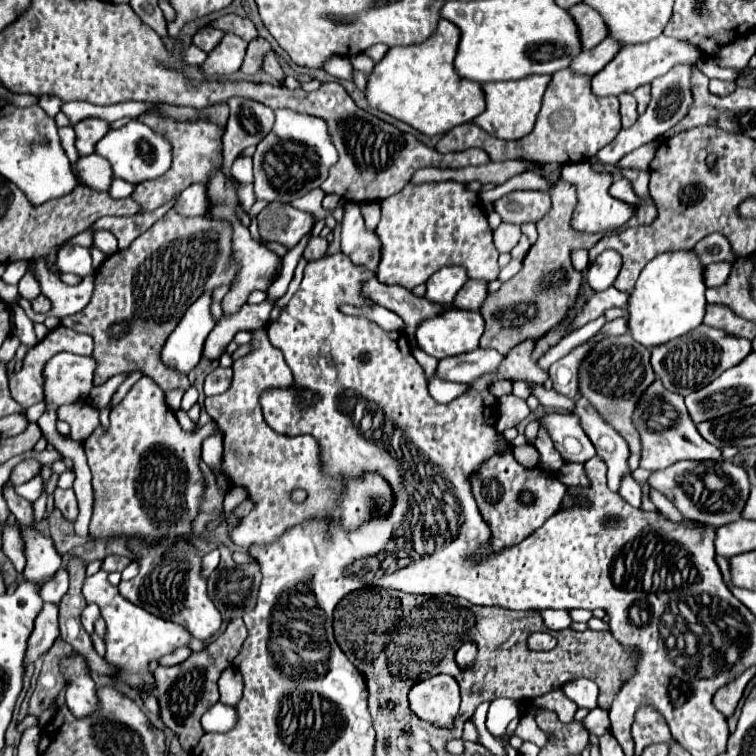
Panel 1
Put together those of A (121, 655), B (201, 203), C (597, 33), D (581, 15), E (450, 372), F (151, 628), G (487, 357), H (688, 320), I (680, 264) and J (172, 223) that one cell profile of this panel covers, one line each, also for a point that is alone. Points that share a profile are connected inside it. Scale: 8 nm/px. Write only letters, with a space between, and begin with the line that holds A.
A F
B
C D
E G
H I
J

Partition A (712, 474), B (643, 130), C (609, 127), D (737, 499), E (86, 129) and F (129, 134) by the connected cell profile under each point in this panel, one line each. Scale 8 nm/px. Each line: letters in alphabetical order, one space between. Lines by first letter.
A D
B
C
E
F

